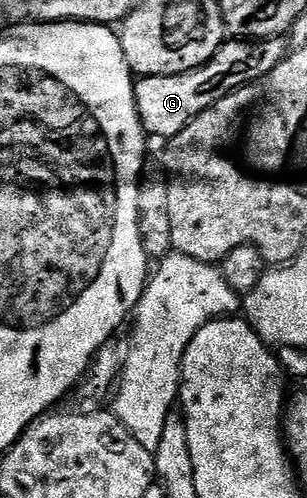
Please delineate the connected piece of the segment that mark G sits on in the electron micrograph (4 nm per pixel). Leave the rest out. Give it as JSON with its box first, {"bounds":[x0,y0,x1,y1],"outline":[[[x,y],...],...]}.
{"bounds":[135,39,289,138],"outline":[[[279,39],[270,41],[228,40],[219,46],[212,61],[199,69],[176,77],[139,77],[135,81],[135,106],[143,132],[148,138],[175,137],[189,127],[203,112],[246,85],[260,84],[288,56],[289,49]]]}

